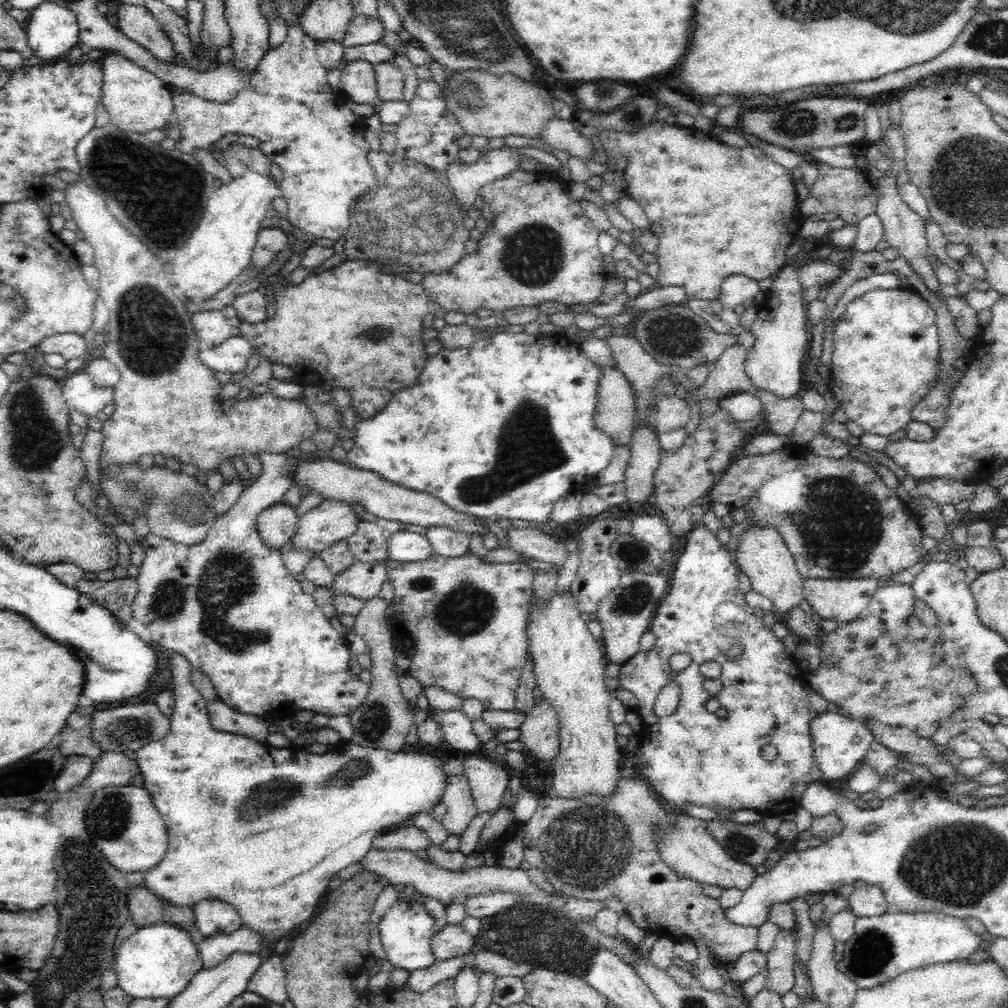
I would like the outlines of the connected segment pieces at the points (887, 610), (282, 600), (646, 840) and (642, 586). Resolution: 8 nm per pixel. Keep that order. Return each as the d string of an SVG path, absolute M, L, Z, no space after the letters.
M888 582L878 587L870 599L868 611L881 618L888 629L896 631L898 620L907 619L914 608L914 591L911 585L899 582Z
M256 452L256 455L260 458L263 466L261 474L257 476L257 479L250 486L244 489L238 502L228 512L224 512L224 514L218 516L216 522L209 528L208 534L199 543L184 545L162 538L152 532L142 538L142 545L146 556L140 564L138 576L135 578L138 592L132 603L131 616L138 620L138 622L141 622L142 626L150 632L150 640L152 642L158 642L160 646L165 646L168 651L182 655L190 663L190 668L198 669L208 676L216 692L219 694L220 700L236 713L275 718L280 710L294 708L296 710L310 710L316 715L327 715L330 718L341 715L352 716L368 700L367 694L371 690L371 683L362 681L358 674L350 673L348 660L351 651L346 645L345 638L330 625L329 618L316 605L312 594L308 595L302 591L300 581L294 578L294 574L284 564L283 550L266 544L257 531L256 523L258 515L264 509L282 502L286 491L292 486L292 481L288 477L290 476L290 468L299 459L282 455L282 453L274 454L273 452Z
M619 777L610 794L588 794L575 799L560 799L540 796L538 808L524 824L523 854L525 866L540 868L556 890L566 896L586 900L603 901L606 896L619 896L636 926L661 938L670 938L675 943L682 940L702 942L716 952L722 966L734 962L740 954L756 950L758 926L738 926L728 923L718 898L707 896L702 885L682 878L660 859L655 844L654 828L668 826L668 815L661 799L649 790L649 784L640 777Z
M641 570L624 573L616 590L609 592L602 600L594 618L601 624L603 630L602 645L608 663L616 662L623 665L632 656L640 655L638 642L644 632L649 630L650 620L658 608L659 601L667 594L669 579L661 573L646 574Z

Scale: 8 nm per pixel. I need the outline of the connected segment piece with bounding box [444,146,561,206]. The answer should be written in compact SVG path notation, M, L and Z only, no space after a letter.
M502 146L489 151L486 156L482 155L474 164L466 164L458 160L452 163L445 171L446 182L453 188L453 196L457 198L459 205L470 206L472 201L477 198L478 188L489 180L495 181L503 179L512 171L519 168L522 162L536 160L542 165L551 166L552 170L560 168L560 161L556 159L548 150L538 148L537 146Z

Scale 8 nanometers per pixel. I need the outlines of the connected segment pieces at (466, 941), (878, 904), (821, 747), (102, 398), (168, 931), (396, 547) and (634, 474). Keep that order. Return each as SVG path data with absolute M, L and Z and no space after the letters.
M446 922L431 938L431 947L437 960L468 955L474 944L474 937L470 936L461 924L450 924L449 922Z
M865 884L856 888L847 901L847 909L856 916L880 916L890 910L881 886Z
M834 712L817 715L812 720L812 745L816 766L824 773L824 781L841 780L854 774L862 765L871 745L875 742L872 732L862 722Z
M85 371L69 374L62 392L70 408L90 418L95 418L97 412L114 400L113 387L96 386Z
M153 924L140 928L132 933L130 938L116 952L113 968L118 978L117 987L126 992L133 999L172 999L188 986L192 977L202 969L202 961L196 950L196 941L188 931L174 927L171 924Z
M402 529L394 532L386 542L387 561L418 562L418 560L428 558L428 555L432 553L426 534Z
M638 427L633 432L631 457L626 469L625 485L628 503L639 506L653 493L654 473L661 463L661 450L657 433L652 427Z

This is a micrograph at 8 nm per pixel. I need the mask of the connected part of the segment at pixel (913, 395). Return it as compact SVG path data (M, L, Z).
M902 287L900 289L884 290L875 289L866 292L866 294L856 298L846 306L840 319L835 322L833 331L834 349L832 353L832 364L825 371L830 379L830 390L835 399L839 402L839 407L844 410L849 420L862 426L865 432L870 434L879 434L880 436L890 436L893 432L902 430L906 424L911 421L910 410L918 401L921 401L935 386L938 381L938 372L940 364L940 342L938 341L938 327L936 325L936 315L932 306L926 302L918 292L913 288Z

